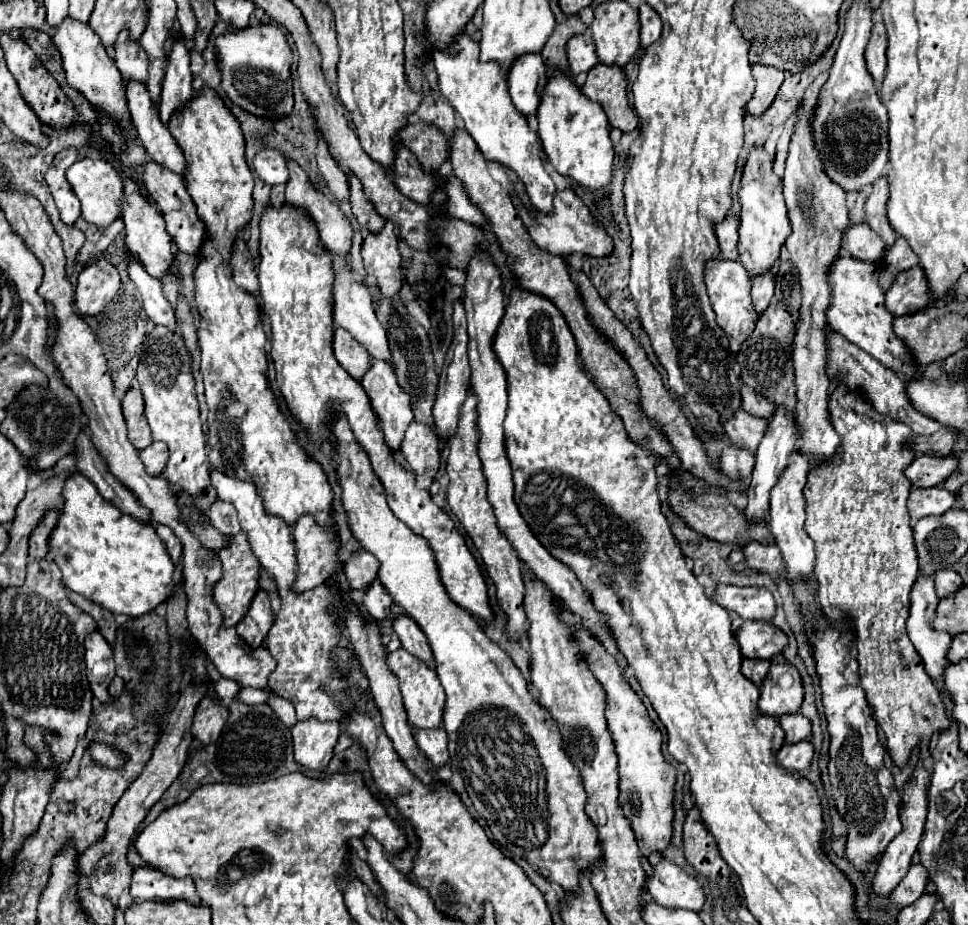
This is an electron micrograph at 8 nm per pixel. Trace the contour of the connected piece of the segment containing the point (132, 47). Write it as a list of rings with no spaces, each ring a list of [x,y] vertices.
[[[122,29],[114,49],[116,49],[116,65],[124,77],[136,79],[136,81],[146,81],[148,77],[148,57],[146,51],[138,41],[130,41],[128,29]]]

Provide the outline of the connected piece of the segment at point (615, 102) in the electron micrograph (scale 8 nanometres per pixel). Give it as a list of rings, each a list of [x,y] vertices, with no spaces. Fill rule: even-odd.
[[[598,63],[588,73],[586,83],[582,85],[582,93],[604,107],[604,113],[608,115],[612,127],[630,133],[638,127],[638,117],[628,103],[626,85],[628,81],[624,69],[618,69],[618,65]]]

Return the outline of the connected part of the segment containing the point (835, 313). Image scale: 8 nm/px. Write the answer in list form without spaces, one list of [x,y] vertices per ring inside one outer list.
[[[838,257],[828,273],[828,281],[832,287],[832,305],[826,313],[828,325],[830,329],[834,329],[834,333],[844,335],[850,343],[858,345],[882,365],[898,373],[906,383],[910,383],[922,377],[922,369],[892,329],[894,315],[884,305],[884,289],[878,283],[878,275],[880,267],[874,263],[858,261],[854,257]]]

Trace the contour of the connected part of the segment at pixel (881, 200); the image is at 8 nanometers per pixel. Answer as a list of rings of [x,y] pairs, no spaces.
[[[880,177],[874,183],[874,191],[868,197],[868,201],[866,201],[866,221],[884,239],[886,247],[890,249],[894,245],[894,241],[896,241],[898,235],[894,233],[892,225],[888,225],[890,221],[886,221],[886,201],[890,197],[888,193],[890,193],[888,181],[886,181],[886,177]]]

